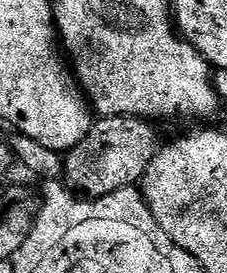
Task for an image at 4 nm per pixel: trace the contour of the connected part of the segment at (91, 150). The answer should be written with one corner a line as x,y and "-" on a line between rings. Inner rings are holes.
99,117
89,135
66,154
63,163
66,188
90,199
138,186
161,148
159,133
154,128
158,129
146,117

